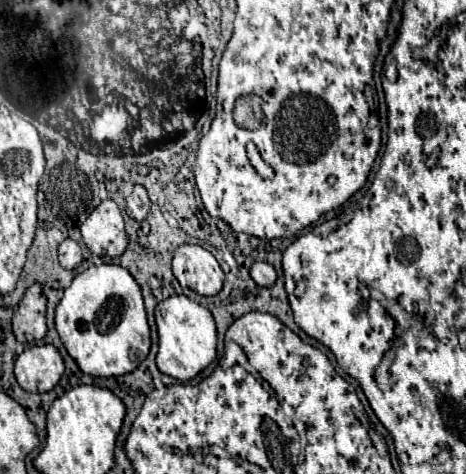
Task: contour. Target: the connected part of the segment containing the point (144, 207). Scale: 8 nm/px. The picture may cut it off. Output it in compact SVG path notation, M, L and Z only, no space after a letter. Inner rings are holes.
M134 185L134 189L130 191L130 195L126 197L126 213L128 217L136 219L136 221L144 221L150 209L150 199L148 193L142 185Z

